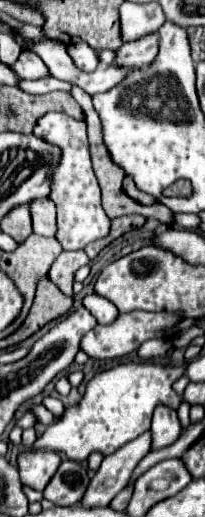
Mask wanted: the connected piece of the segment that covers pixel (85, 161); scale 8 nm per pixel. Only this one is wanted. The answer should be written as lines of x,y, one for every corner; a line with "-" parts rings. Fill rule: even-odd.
47,112
39,118
35,126
35,136
41,136
57,146
61,146
61,162
55,170
55,182
51,200
57,206
57,240
61,242
63,250
83,250
87,244
105,238
109,234
109,216
101,206
101,190
93,172
91,154
89,154
89,140
87,140
87,126
81,120
67,116
65,112

